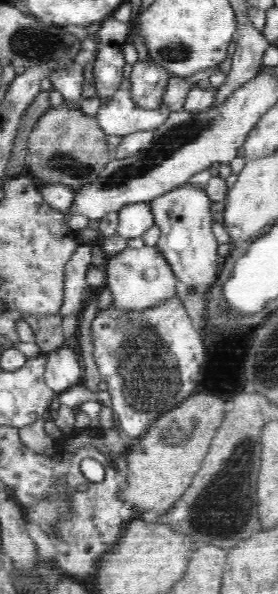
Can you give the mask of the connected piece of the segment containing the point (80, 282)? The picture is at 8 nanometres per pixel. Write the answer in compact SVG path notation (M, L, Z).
M82 243L67 260L65 265L65 282L63 289L63 302L59 309L62 317L72 314L75 310L82 310L86 301L82 300L82 293L90 288L87 284L87 269L92 259L91 243Z

